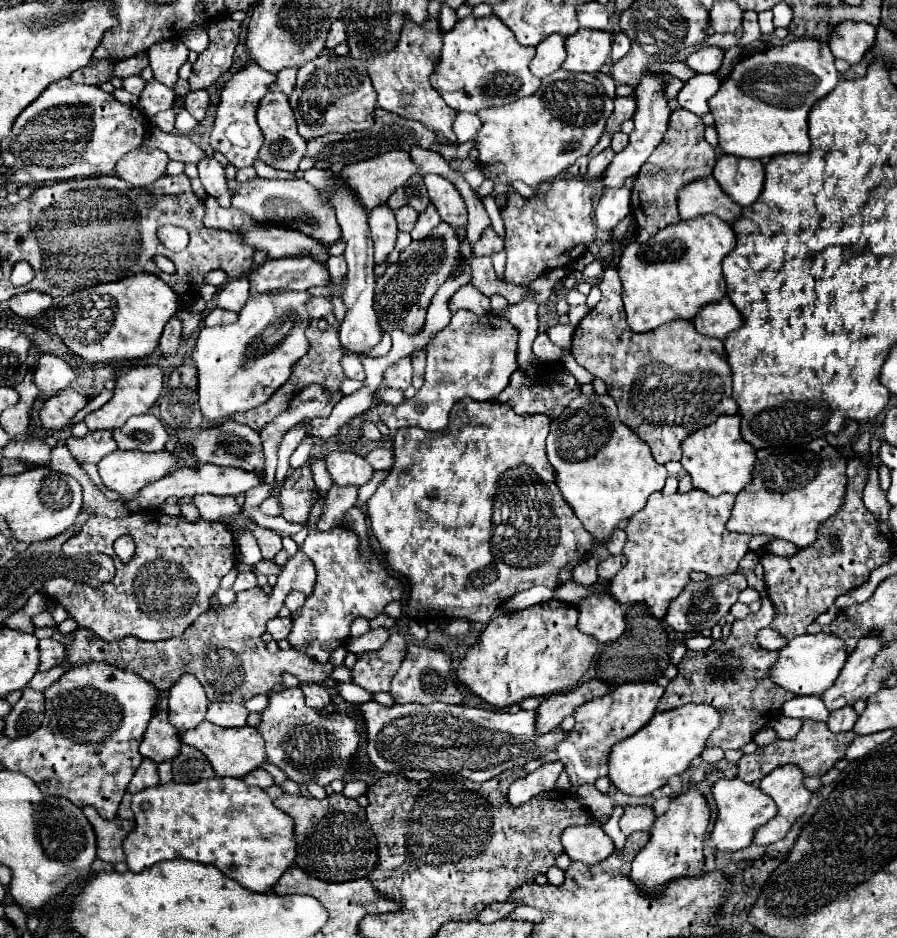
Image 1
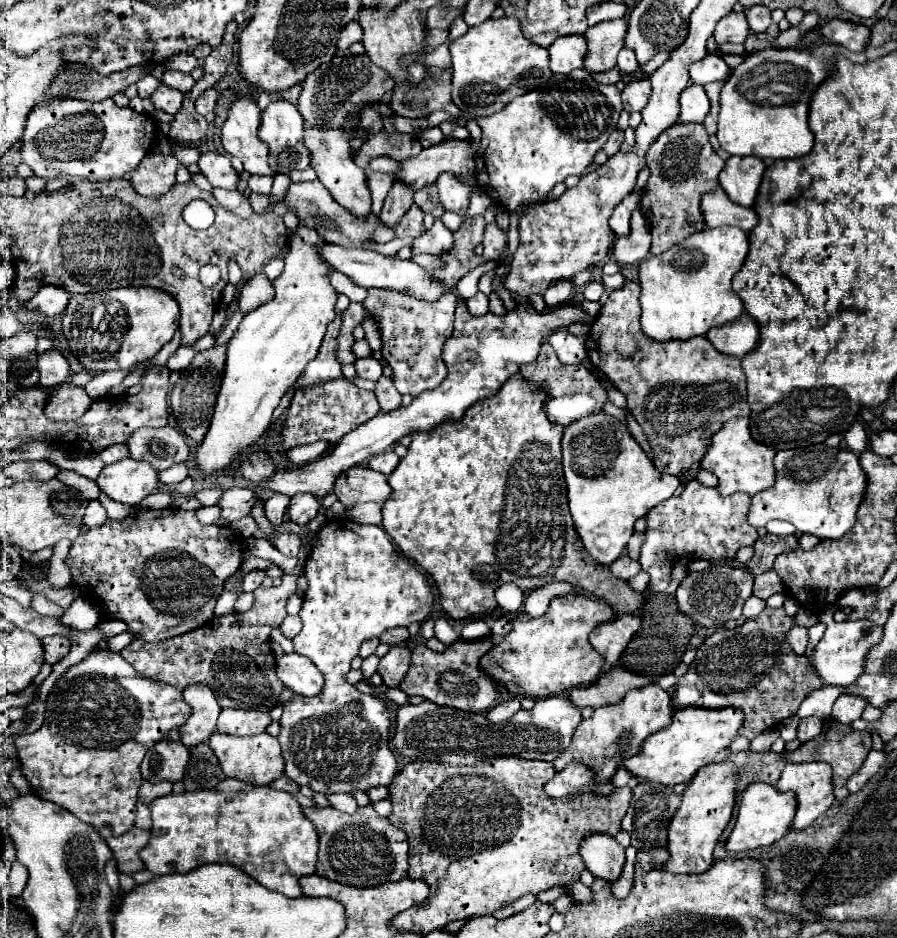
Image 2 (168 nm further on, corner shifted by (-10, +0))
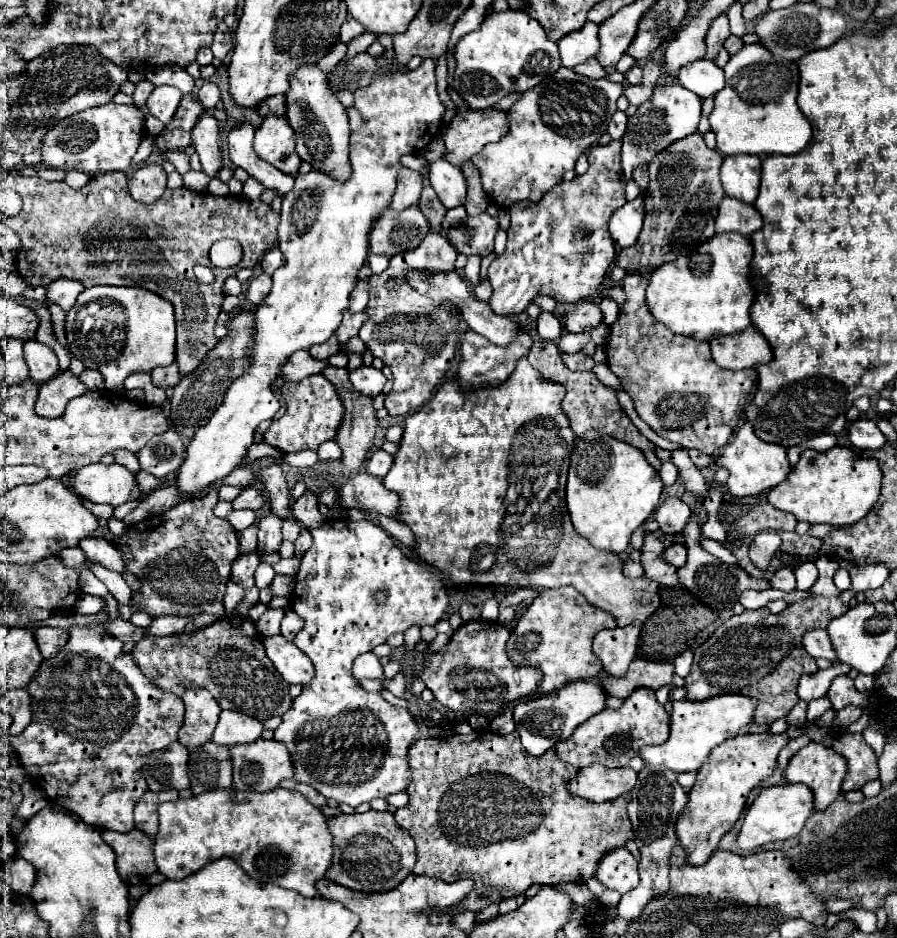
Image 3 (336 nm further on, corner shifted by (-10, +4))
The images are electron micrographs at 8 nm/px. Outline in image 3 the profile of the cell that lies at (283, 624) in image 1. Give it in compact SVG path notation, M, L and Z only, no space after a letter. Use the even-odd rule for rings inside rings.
M289 610L281 622L281 634L287 638L287 640L293 640L297 636L297 632L303 628L303 620L299 616L295 616L293 610Z

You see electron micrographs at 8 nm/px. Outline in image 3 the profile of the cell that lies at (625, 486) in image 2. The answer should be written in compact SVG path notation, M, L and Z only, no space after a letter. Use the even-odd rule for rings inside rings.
M587 432L575 438L569 478L567 478L567 508L569 508L569 518L575 532L587 538L591 546L599 550L615 552L615 554L625 552L629 546L631 534L635 532L635 528L647 522L647 518L659 506L659 500L661 500L661 478L657 476L655 470L651 470L643 452L611 436L601 436L599 432Z

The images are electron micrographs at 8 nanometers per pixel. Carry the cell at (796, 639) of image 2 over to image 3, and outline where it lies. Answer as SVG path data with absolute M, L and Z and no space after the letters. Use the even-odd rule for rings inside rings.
M811 630L811 632L807 632L803 636L803 644L805 644L805 650L813 658L827 658L831 664L839 662L839 660L835 660L835 650L831 648L831 640L829 640L825 630Z

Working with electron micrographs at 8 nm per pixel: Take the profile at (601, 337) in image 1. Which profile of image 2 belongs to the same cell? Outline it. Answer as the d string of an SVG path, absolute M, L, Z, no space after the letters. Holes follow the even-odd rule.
M625 282L623 288L611 290L607 304L595 318L589 334L585 336L587 358L591 364L627 398L627 406L635 420L641 424L647 442L655 454L653 464L663 474L681 476L693 462L699 462L709 438L721 430L721 426L735 416L751 416L745 390L745 374L741 360L735 356L723 356L705 336L695 340L647 340L639 328L639 286L637 282Z

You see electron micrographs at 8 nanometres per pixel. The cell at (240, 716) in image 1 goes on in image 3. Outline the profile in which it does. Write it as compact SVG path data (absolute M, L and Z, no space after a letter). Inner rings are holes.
M223 710L217 722L217 728L213 732L213 742L221 746L249 744L257 740L261 732L263 732L263 726L259 720L235 710Z

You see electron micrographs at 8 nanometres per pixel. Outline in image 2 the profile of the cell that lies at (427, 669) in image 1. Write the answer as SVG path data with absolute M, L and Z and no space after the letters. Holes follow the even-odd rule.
M485 636L475 642L455 642L445 648L445 652L433 652L427 646L417 646L413 650L411 666L407 676L401 682L401 690L407 696L423 696L429 702L439 706L451 706L469 712L483 712L493 708L497 688L495 680L491 680L479 666L479 658L493 646L491 636Z

